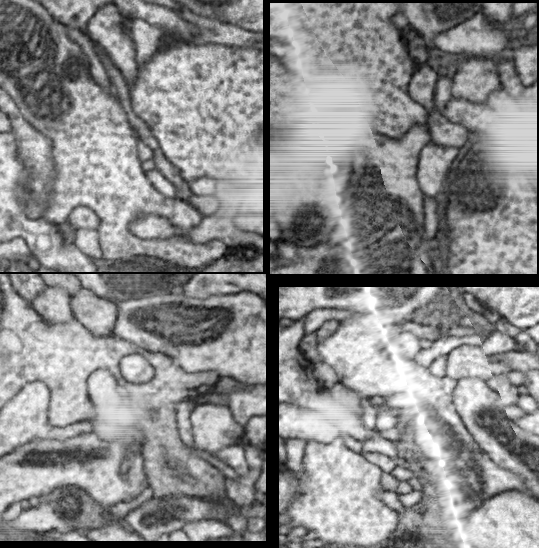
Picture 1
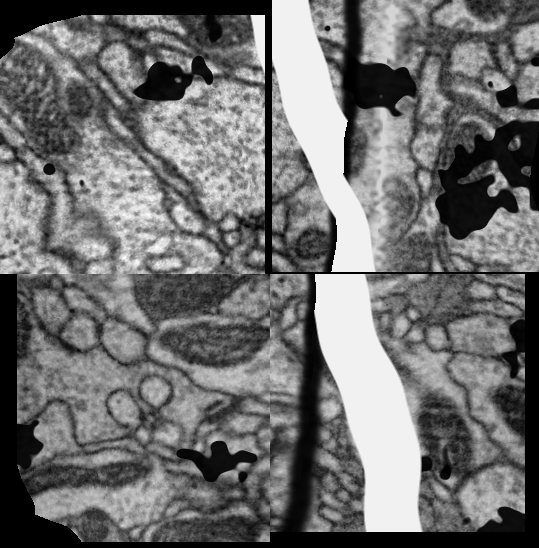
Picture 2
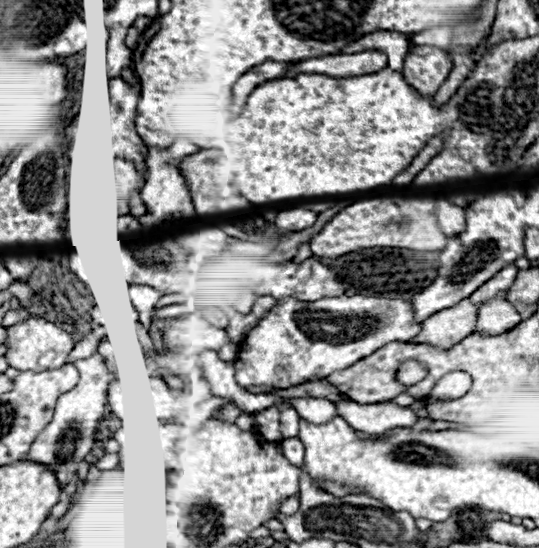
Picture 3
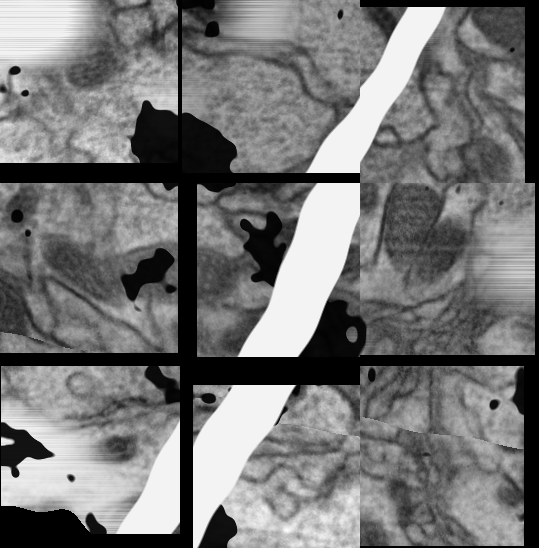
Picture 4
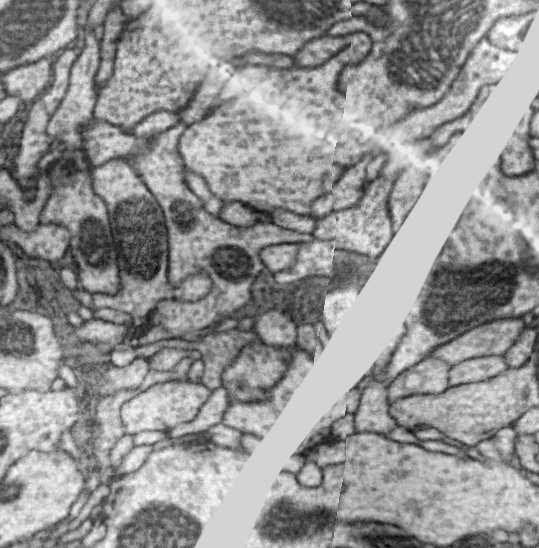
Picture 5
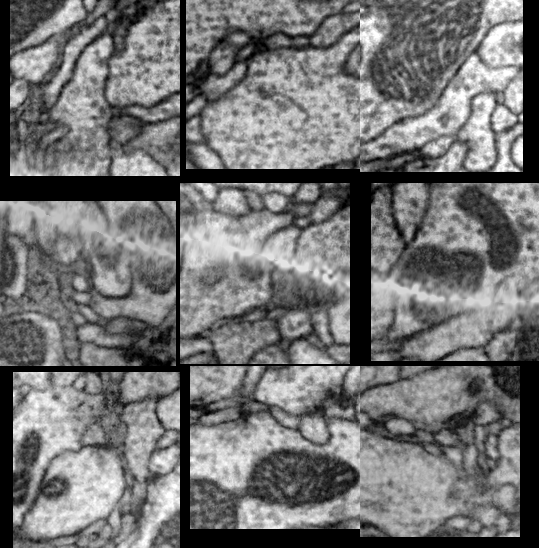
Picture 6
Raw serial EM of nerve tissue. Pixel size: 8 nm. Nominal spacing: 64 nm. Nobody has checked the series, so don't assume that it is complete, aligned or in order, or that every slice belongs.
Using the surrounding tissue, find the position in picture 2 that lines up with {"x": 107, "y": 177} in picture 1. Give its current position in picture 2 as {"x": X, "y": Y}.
{"x": 123, "y": 212}

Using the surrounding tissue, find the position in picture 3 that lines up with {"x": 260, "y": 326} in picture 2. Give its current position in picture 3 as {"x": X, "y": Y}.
{"x": 303, "y": 308}

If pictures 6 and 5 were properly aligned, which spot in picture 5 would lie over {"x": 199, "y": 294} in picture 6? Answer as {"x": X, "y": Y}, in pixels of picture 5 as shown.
{"x": 182, "y": 301}

